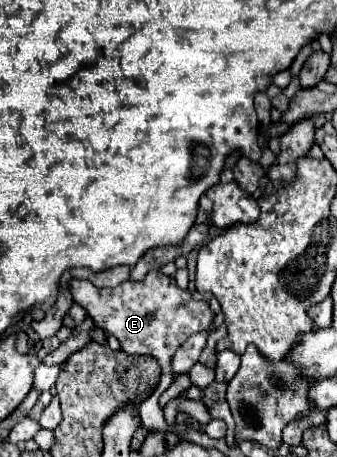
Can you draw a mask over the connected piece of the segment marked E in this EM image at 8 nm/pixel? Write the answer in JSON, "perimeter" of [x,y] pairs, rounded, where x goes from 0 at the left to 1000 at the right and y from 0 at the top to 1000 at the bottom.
{"perimeter":[[[445,593],[421,615],[368,615],[338,632],[297,632],[261,615],[208,615],[208,641],[220,663],[243,667],[279,707],[315,729],[338,733],[362,768],[386,777],[451,777],[484,807],[484,823],[463,853],[427,875],[415,891],[415,915],[436,939],[499,943],[472,871],[510,842],[510,803],[504,786],[522,764],[576,729],[611,724],[629,711],[635,685],[611,659],[582,659],[564,637],[540,637],[516,606],[499,606],[475,593]]]}

